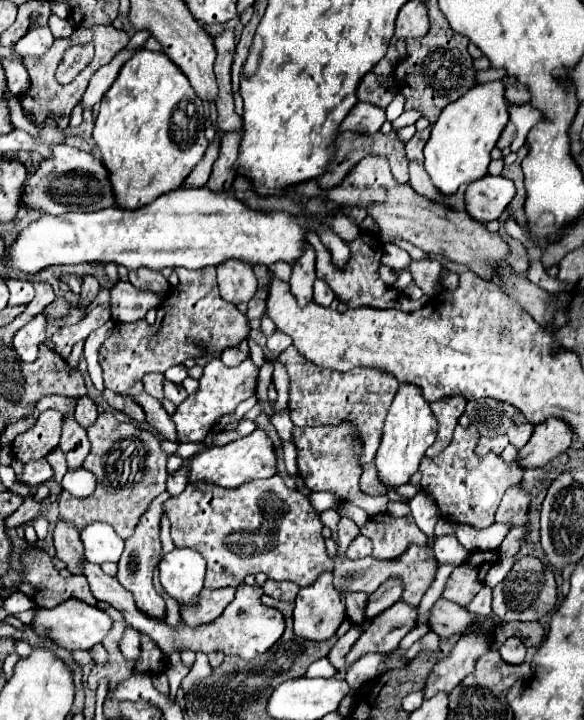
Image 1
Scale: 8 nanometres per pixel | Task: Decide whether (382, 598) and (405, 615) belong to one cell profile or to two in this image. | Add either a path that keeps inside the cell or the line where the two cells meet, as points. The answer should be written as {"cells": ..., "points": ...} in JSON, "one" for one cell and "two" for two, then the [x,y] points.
{"cells":"two","points":[[367,622],[372,620],[372,618],[375,618],[378,614],[384,612],[384,610],[390,608],[390,606],[396,604],[397,601],[400,601]]}

